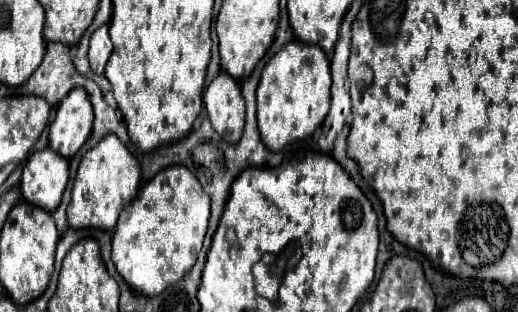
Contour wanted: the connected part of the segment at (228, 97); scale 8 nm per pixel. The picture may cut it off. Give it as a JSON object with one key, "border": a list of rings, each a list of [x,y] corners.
{"border":[[[220,72],[210,82],[204,92],[204,108],[218,136],[230,144],[236,144],[244,130],[246,110],[240,86],[230,74]]]}

